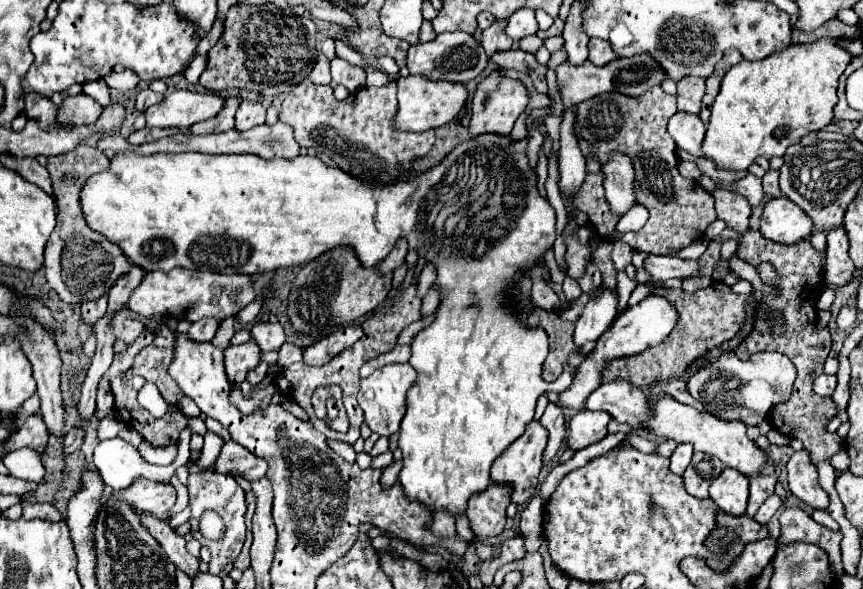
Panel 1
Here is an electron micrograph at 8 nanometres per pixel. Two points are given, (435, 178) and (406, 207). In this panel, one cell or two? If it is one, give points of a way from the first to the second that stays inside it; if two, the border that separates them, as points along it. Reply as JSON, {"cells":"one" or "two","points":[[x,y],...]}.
{"cells":"one","points":[[422,191]]}

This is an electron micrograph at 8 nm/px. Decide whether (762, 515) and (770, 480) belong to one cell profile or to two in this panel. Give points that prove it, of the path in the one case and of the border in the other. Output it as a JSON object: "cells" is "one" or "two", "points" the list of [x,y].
{"cells":"two","points":[[754,518],[756,511],[764,504],[764,501],[775,492]]}

